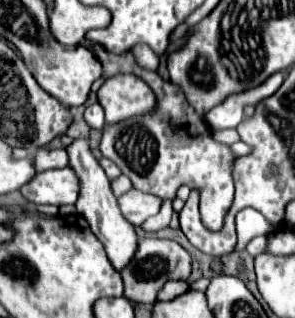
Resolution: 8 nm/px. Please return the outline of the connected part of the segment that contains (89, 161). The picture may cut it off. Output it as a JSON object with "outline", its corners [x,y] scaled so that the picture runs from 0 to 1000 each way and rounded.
{"outline":[[[254,437],[227,462],[227,481],[234,481],[234,525],[268,557],[268,626],[254,638],[261,670],[275,670],[302,695],[308,726],[349,764],[356,796],[369,808],[369,827],[390,840],[390,852],[417,852],[431,840],[431,821],[444,821],[444,808],[458,802],[458,783],[464,783],[458,714],[417,682],[417,670],[397,645],[397,619],[383,613],[383,601],[369,588],[369,563],[363,563],[356,538],[342,531],[336,506],[302,475],[302,443]]]}

